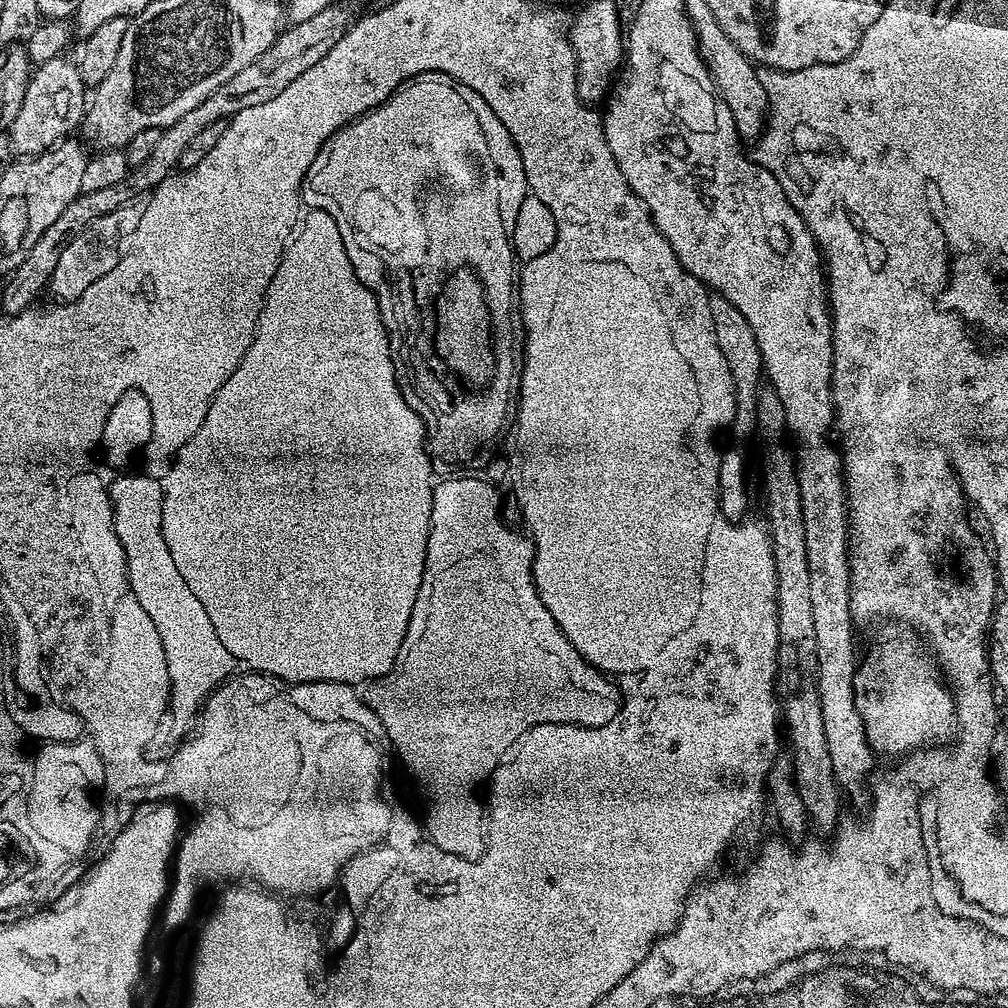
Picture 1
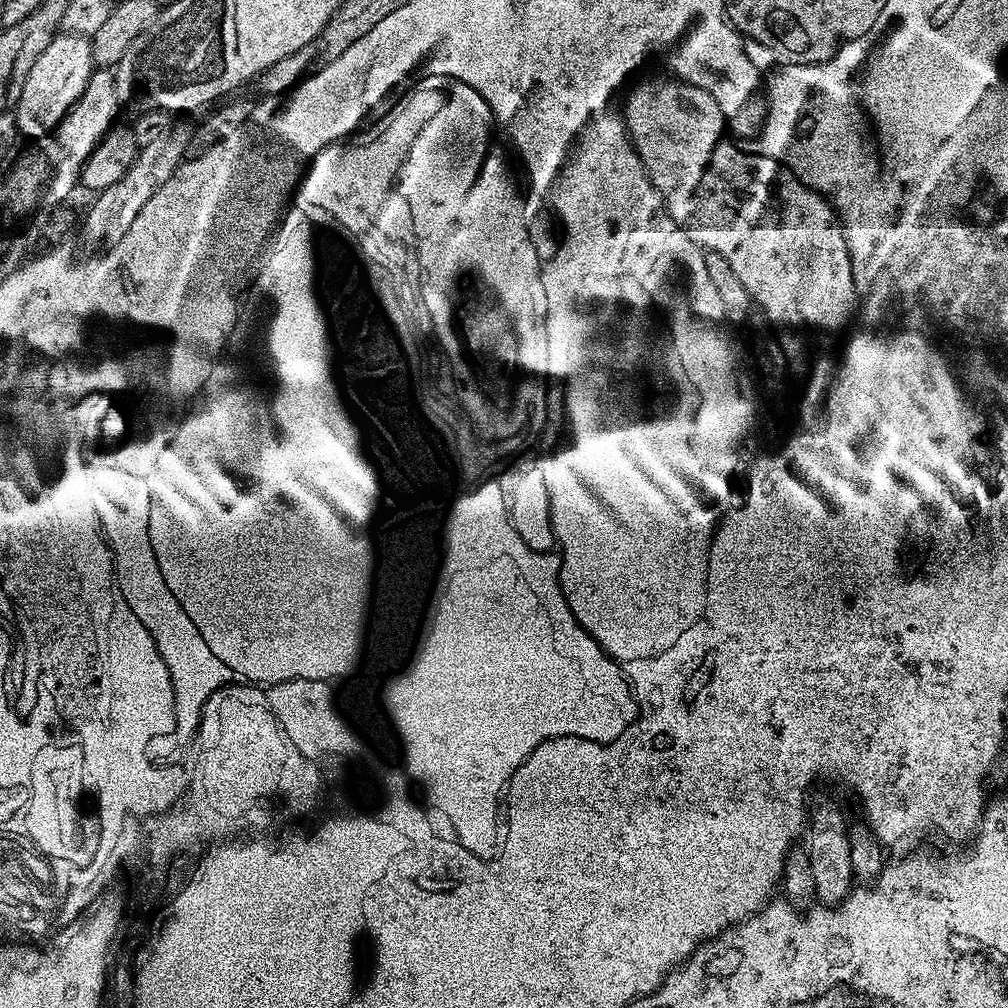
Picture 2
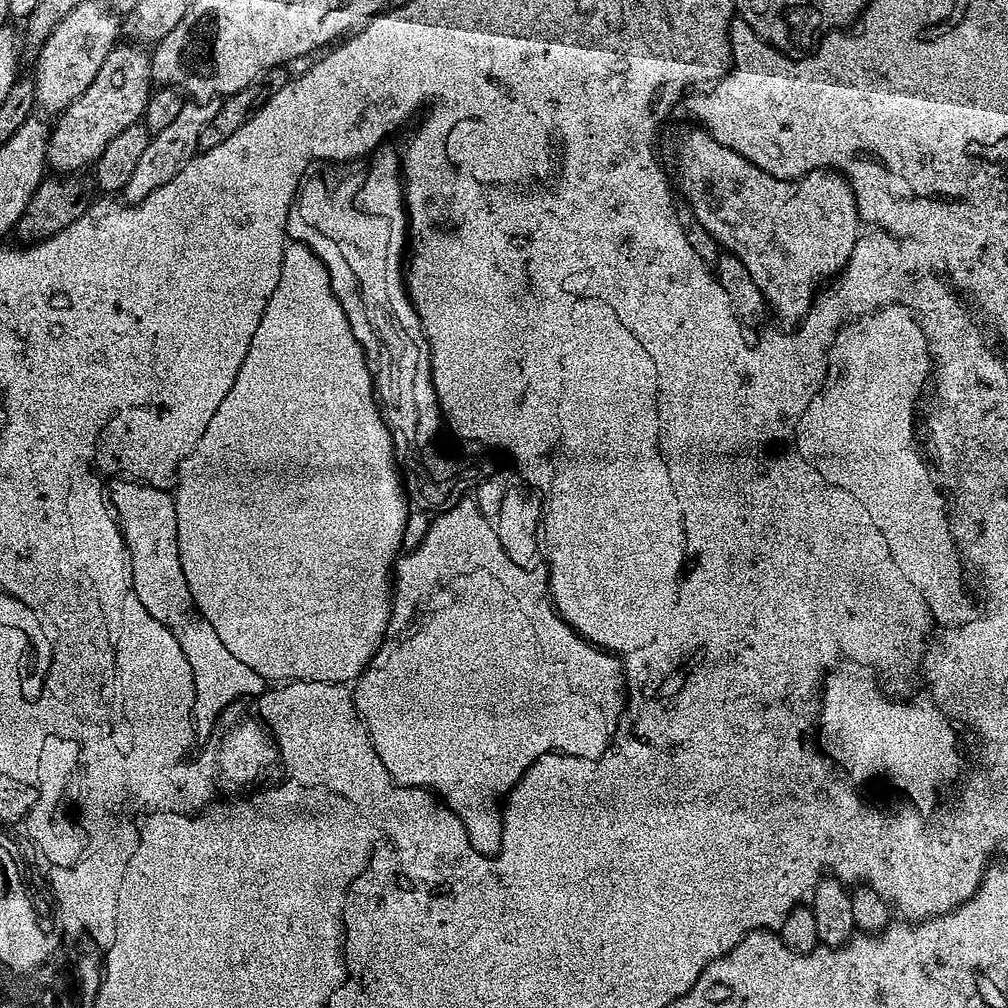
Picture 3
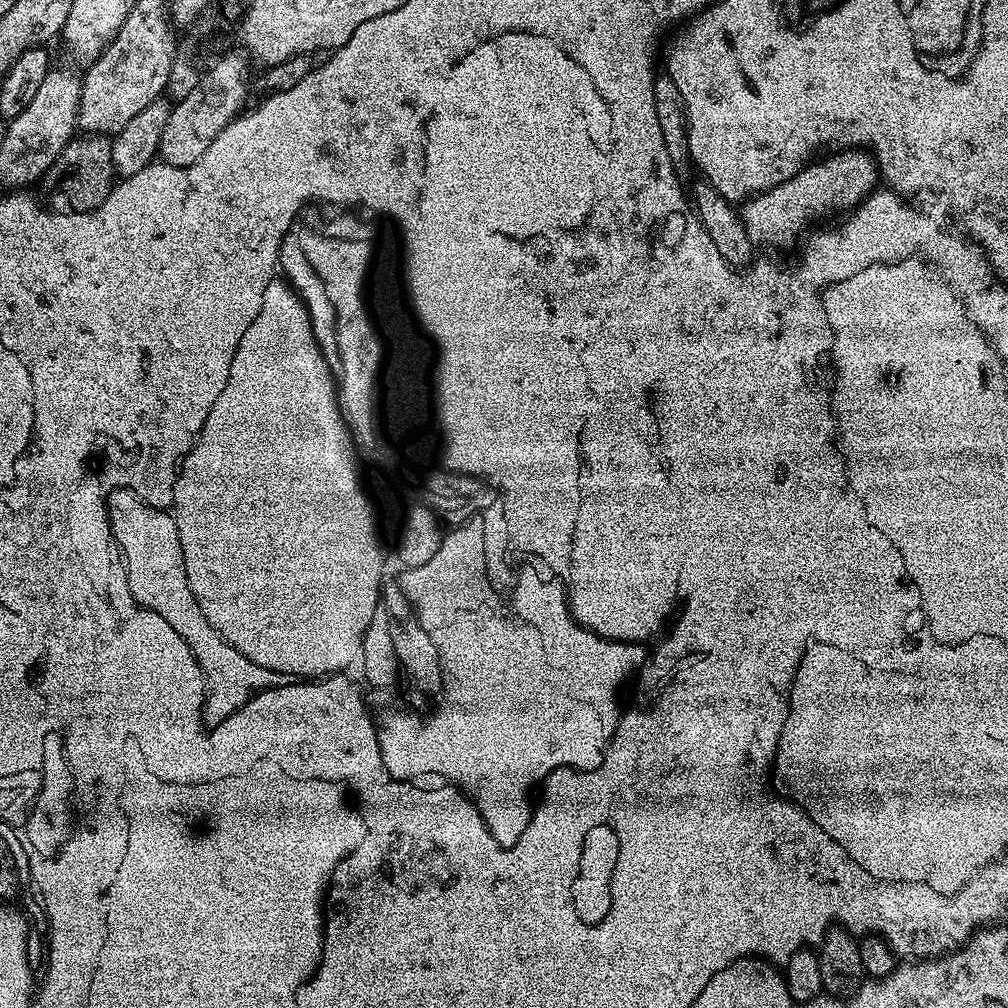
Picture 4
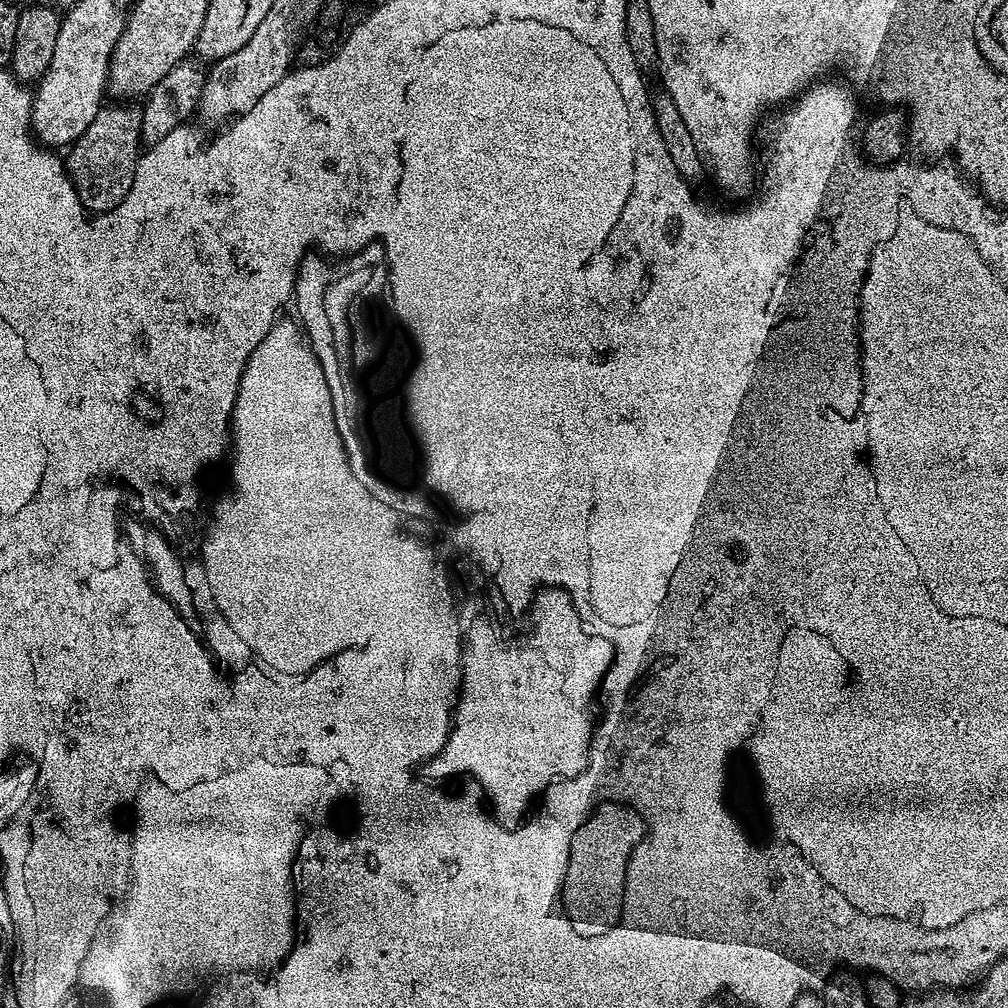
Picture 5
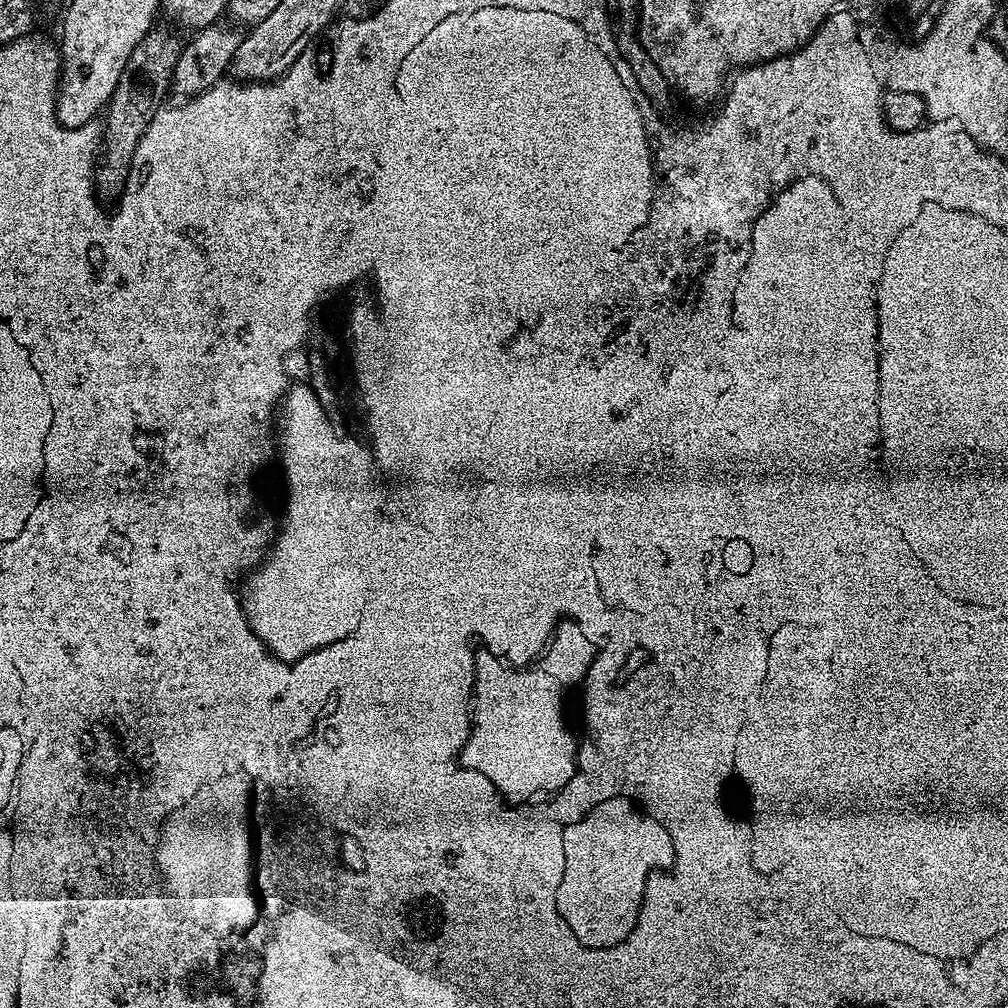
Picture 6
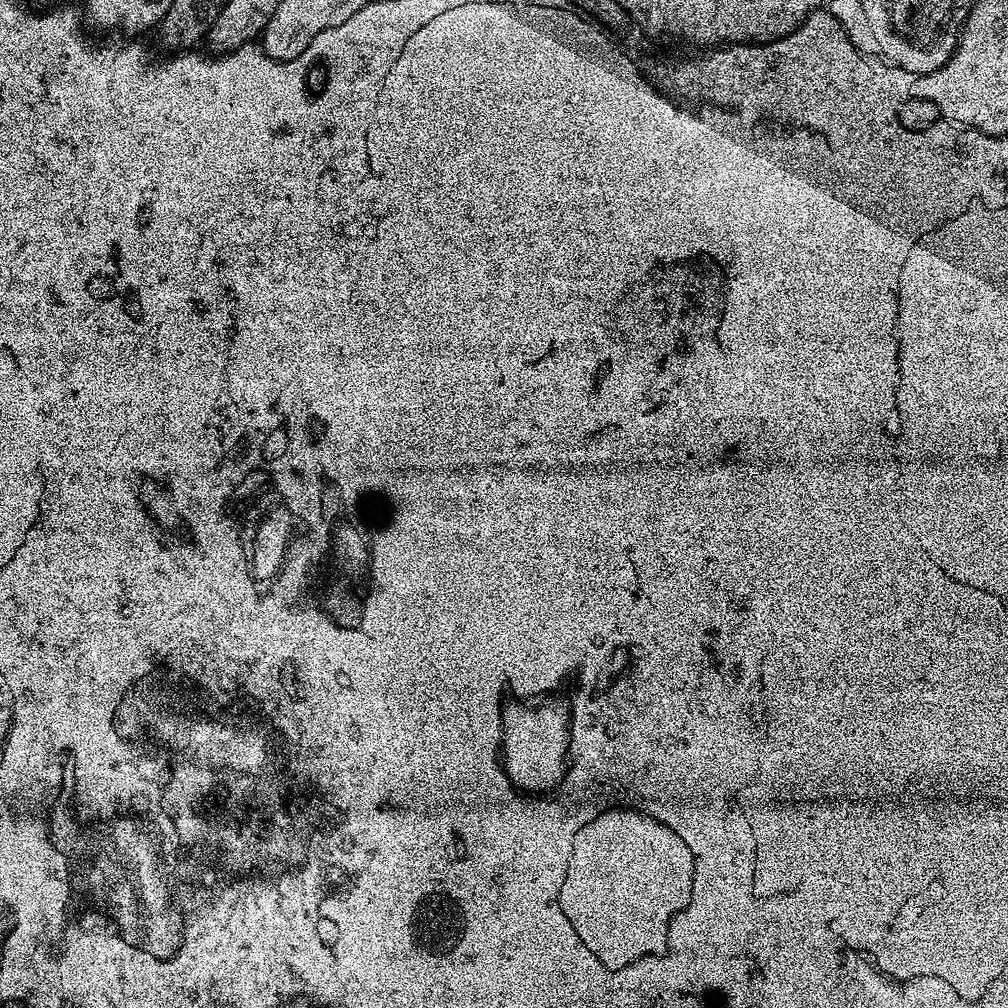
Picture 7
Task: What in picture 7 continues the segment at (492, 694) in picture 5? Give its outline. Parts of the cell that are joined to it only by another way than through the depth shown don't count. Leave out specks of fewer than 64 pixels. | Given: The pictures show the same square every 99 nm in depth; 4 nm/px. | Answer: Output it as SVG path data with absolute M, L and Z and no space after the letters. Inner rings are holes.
M508 708L508 765L504 772L512 772L520 780L519 791L525 794L544 794L555 789L564 779L568 759L568 730L570 720L565 713L532 712L532 708Z

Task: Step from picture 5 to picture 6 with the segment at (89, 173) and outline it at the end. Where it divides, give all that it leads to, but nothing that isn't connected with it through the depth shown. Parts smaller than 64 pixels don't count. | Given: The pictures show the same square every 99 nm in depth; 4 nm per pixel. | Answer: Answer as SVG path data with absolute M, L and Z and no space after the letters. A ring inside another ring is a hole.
M160 27L149 31L146 38L134 48L134 53L127 60L122 77L115 86L114 94L106 105L106 122L104 121L102 130L104 153L98 168L98 188L103 195L105 192L116 198L123 193L138 142L144 137L154 114L165 101L165 94L171 89L174 66L177 65L184 44L176 35Z

